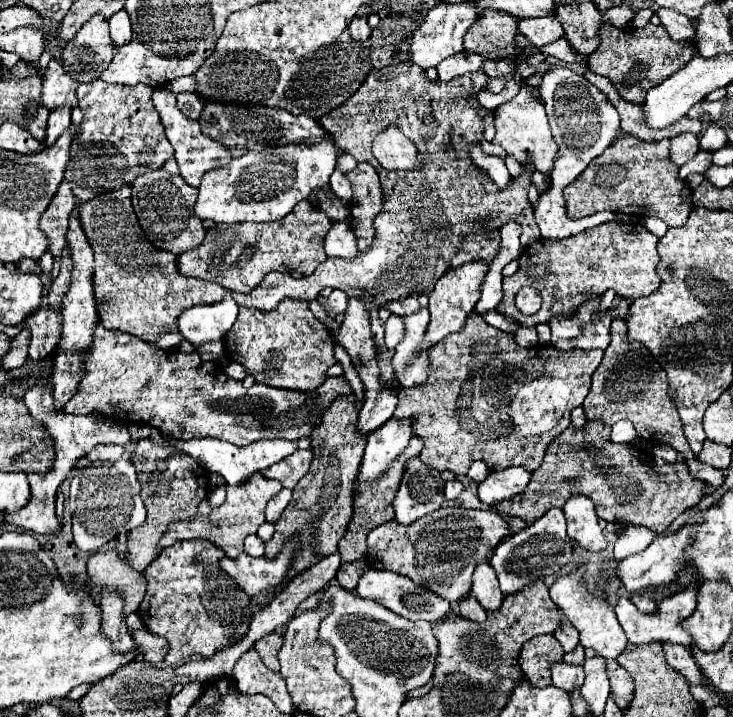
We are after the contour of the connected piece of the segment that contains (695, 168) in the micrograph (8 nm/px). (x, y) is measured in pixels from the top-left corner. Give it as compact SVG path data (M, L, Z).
M699 151L692 160L688 161L679 170L679 178L685 180L688 175L693 173L703 173L712 164L711 153Z

